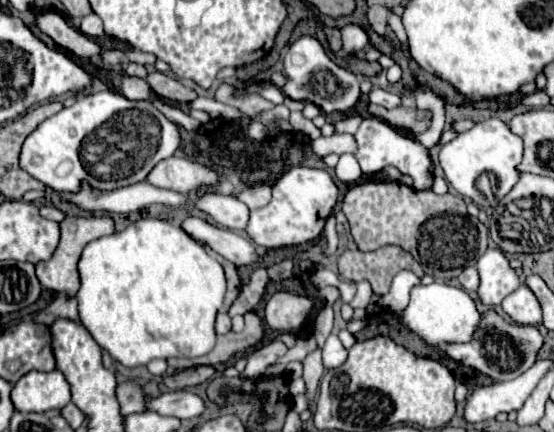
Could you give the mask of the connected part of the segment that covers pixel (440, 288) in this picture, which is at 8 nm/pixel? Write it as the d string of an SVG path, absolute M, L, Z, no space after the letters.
M432 282L428 286L418 284L410 292L410 302L402 310L402 324L418 334L428 346L442 346L454 342L470 342L474 332L480 326L480 312L476 310L476 302L468 296L466 290Z

